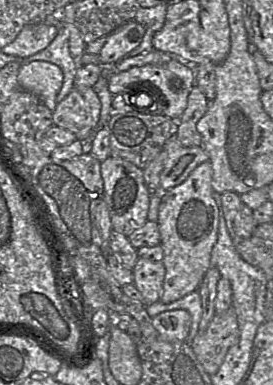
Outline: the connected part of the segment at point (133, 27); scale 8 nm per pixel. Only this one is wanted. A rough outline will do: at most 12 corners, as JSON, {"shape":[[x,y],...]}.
{"shape":[[130,20],[107,37],[98,59],[114,65],[142,43]]}

